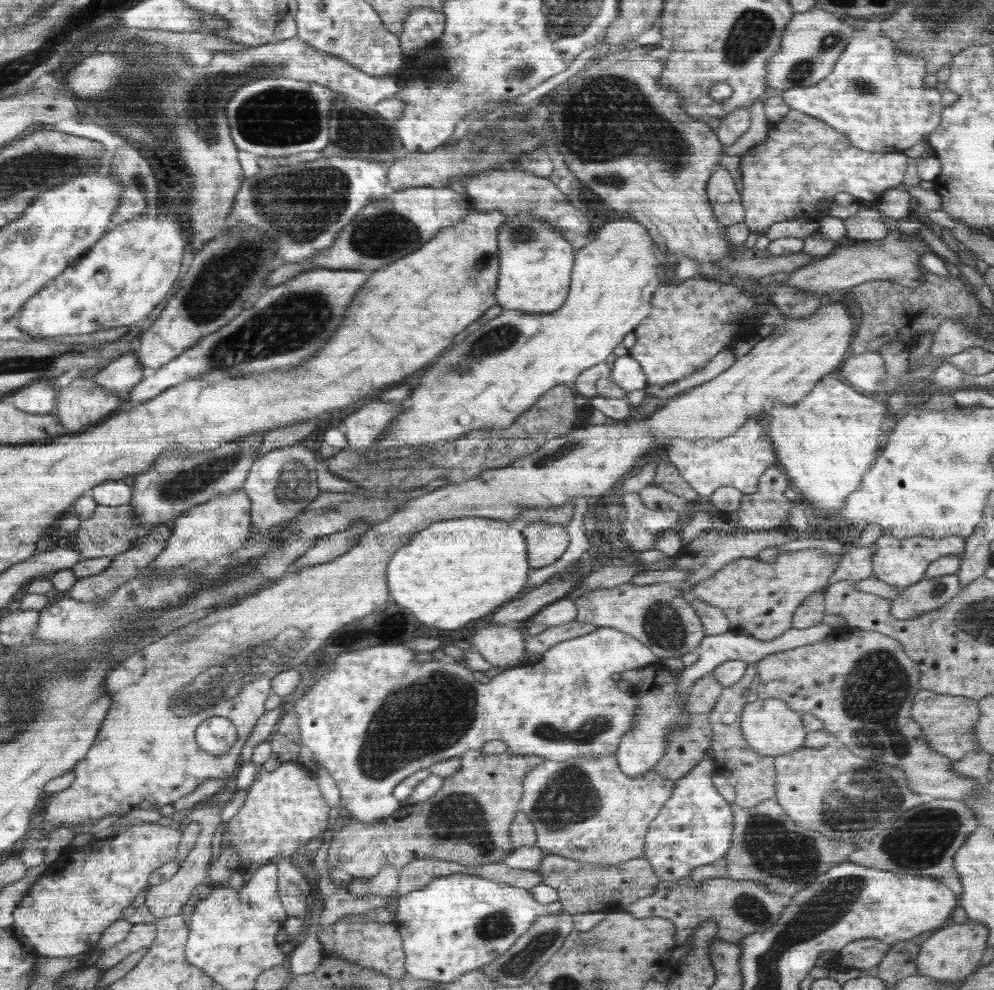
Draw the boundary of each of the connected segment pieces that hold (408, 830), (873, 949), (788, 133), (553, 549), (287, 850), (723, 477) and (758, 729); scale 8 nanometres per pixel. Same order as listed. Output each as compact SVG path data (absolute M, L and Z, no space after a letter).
M470 750L461 757L462 768L459 773L444 779L442 786L424 802L406 805L394 813L377 821L347 823L333 835L327 854L329 866L338 867L353 877L370 878L381 872L383 866L393 866L402 870L403 866L420 859L440 859L477 867L490 863L503 862L503 858L514 848L510 828L523 798L523 782L535 766L543 764L544 757L528 754L514 754L505 751L498 755L488 755L482 751Z
M861 938L849 942L839 952L839 967L874 971L890 945L875 938Z
M790 109L788 114L777 123L771 124L762 144L750 148L740 156L740 182L743 188L743 207L745 223L751 232L761 232L777 222L804 217L805 219L824 218L821 211L822 201L832 201L840 192L848 192L858 200L874 200L890 187L903 182L908 164L908 156L904 152L884 153L862 151L854 148L845 134L840 134L824 121L818 120L801 110Z
M536 522L528 524L522 534L527 541L528 562L532 568L543 568L558 560L568 548L568 532L562 526Z
M298 762L282 763L272 772L259 770L236 816L226 824L221 846L232 847L241 858L240 869L276 862L297 852L328 826L330 805L326 804L316 780Z
M749 418L744 426L740 427L732 436L712 440L686 440L685 438L673 438L666 448L668 460L678 469L684 481L702 498L708 499L718 488L732 486L740 490L744 495L752 495L758 490L759 478L771 466L777 463L777 456L769 437L766 423L757 418Z
M779 698L757 699L748 703L742 711L741 733L748 746L762 756L782 756L803 747L807 730L802 724L802 714L792 710Z

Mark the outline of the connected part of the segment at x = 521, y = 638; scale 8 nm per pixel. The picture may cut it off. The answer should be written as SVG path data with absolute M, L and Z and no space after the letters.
M520 624L478 626L470 644L484 657L484 660L496 666L496 668L511 668L528 663L525 654L526 635L522 634Z

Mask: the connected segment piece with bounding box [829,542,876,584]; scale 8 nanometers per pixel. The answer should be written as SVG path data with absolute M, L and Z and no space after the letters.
M871 543L864 548L849 548L836 570L829 576L829 584L839 580L858 581L870 577L873 574L872 557L876 553L876 544Z

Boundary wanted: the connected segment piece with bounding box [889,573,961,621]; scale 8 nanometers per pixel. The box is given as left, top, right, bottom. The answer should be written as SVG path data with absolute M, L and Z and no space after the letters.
M957 573L945 574L936 578L924 577L916 584L902 588L901 593L896 598L890 599L889 613L900 621L911 620L927 613L932 606L950 602L960 591L961 584Z

